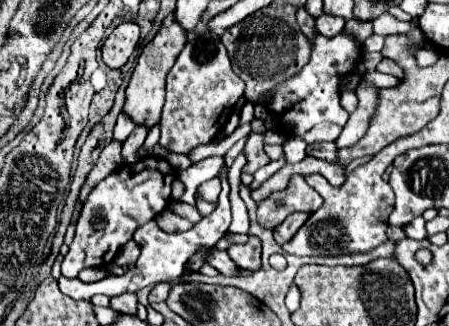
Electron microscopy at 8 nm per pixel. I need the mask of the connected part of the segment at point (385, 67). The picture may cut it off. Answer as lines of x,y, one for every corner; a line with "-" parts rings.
383,59
383,61
377,65
377,69
379,69
381,73
395,75
397,79
403,79
403,75
405,75
405,71
401,71
401,67
397,67
397,63
391,61
391,59

